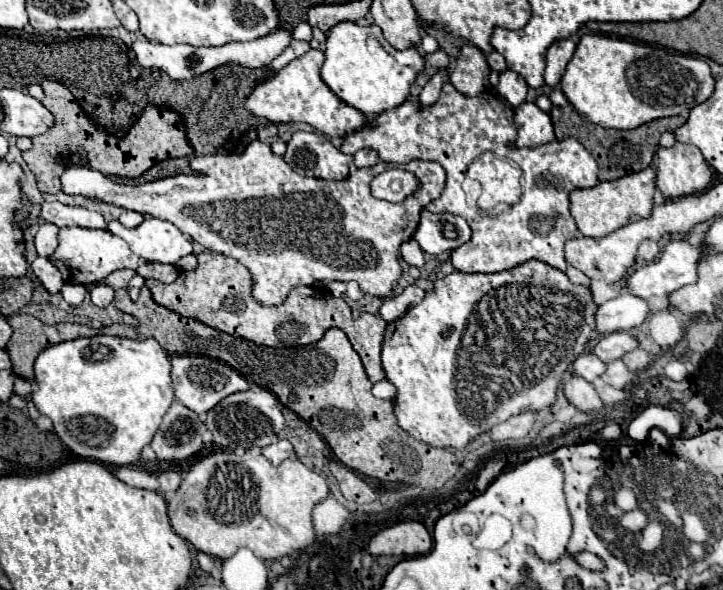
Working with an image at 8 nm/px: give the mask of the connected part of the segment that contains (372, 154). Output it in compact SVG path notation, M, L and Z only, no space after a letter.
M361 149L355 153L353 159L355 159L357 167L373 167L379 161L379 155L373 149Z

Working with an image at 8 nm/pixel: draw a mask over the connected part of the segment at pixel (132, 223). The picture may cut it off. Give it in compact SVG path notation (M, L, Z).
M123 211L121 217L119 217L119 223L121 223L123 227L137 227L143 219L145 219L145 217L143 217L141 213L137 213L137 211Z

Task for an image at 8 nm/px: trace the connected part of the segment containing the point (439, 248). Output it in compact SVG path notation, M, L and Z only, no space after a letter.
M427 209L421 211L419 227L413 235L419 247L429 255L441 255L445 251L453 251L465 245L471 239L471 227L463 217L451 213L431 213Z

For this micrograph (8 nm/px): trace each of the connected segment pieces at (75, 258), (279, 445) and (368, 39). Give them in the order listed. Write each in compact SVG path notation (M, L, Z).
M61 227L57 233L57 239L59 239L59 247L53 253L51 261L63 273L65 283L87 285L87 283L105 279L109 273L117 269L137 269L141 265L141 259L135 253L131 253L125 241L121 237L115 237L109 231L83 229L83 227Z
M281 437L279 441L267 445L267 447L263 449L263 455L265 455L273 465L279 465L281 461L295 457L295 451L293 451L293 445L291 445L287 439Z
M351 21L339 23L335 25L329 33L327 33L327 43L325 43L325 63L321 67L321 77L323 81L329 85L329 89L343 99L347 105L359 109L361 113L365 113L367 117L377 117L383 111L389 111L393 107L399 107L401 103L405 103L409 99L411 87L417 79L417 73L421 73L421 69L425 67L425 59L419 53L417 47L409 47L409 49L393 49L393 45L389 45L385 41L383 45L383 33L377 25L367 25L367 27L359 27Z

